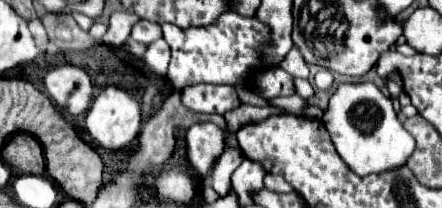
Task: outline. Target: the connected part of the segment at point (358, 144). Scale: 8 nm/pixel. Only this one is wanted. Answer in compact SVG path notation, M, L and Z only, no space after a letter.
M373 82L339 84L337 92L329 100L323 124L329 130L341 160L357 176L369 176L389 168L399 168L407 164L407 158L415 150L415 140L397 118L391 98L387 98Z

